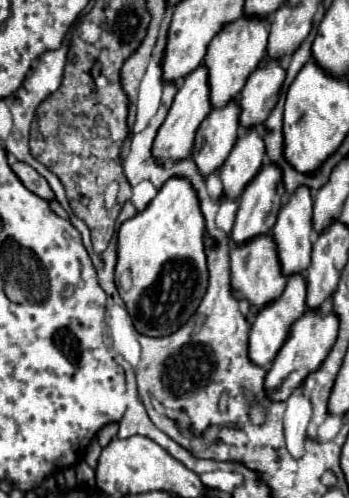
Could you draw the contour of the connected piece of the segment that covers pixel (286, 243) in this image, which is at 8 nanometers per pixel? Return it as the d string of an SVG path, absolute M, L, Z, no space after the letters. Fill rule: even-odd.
M298 186L278 212L278 222L274 224L272 238L278 246L278 256L282 258L282 270L286 276L294 274L294 270L306 270L310 266L310 250L312 250L312 234L314 234L314 200L312 190L308 186Z

